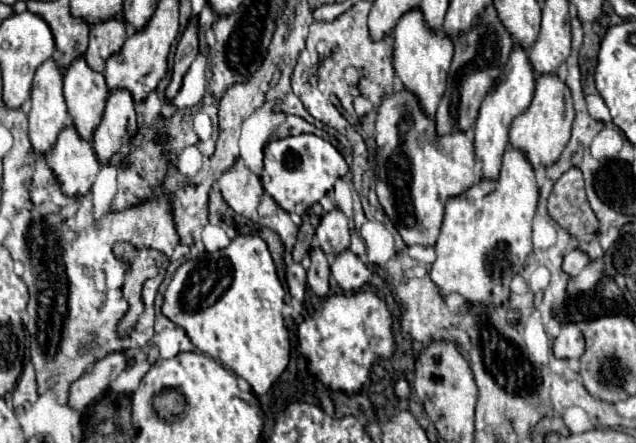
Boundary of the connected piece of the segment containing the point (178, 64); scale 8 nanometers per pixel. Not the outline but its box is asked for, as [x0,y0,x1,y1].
[165,20,199,102]

